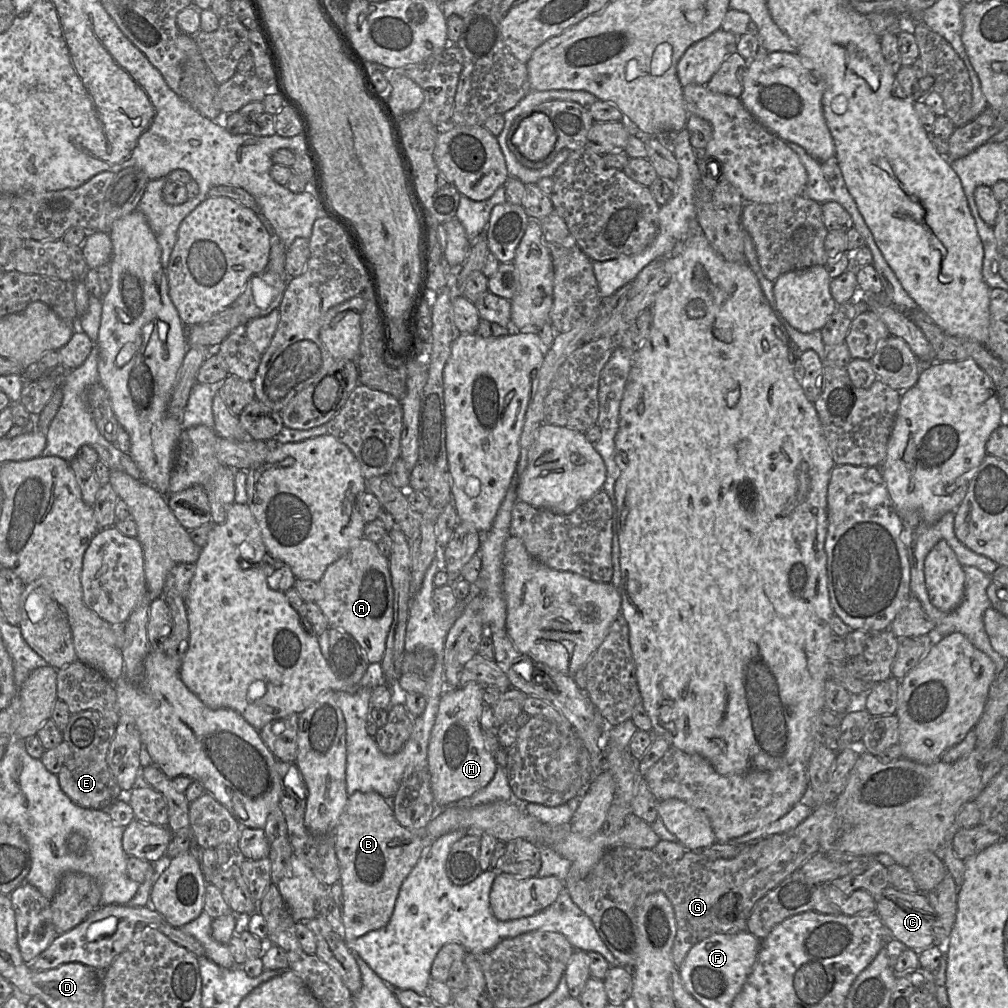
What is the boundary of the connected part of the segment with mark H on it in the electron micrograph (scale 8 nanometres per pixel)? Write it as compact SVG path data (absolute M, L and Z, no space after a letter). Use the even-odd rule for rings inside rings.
M478 683L460 688L447 688L439 703L428 744L428 764L431 789L438 808L451 806L485 788L498 769L495 756L484 745L480 718L484 707L484 689Z

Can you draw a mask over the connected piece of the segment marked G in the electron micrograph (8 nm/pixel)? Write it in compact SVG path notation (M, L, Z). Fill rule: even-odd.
M834 802L813 809L812 813L793 830L776 834L767 839L748 843L741 847L737 856L731 859L710 860L701 851L686 851L684 856L667 863L652 849L617 847L608 850L592 871L581 877L576 866L571 866L565 880L572 901L591 919L601 940L615 957L617 964L628 969L636 961L636 924L635 910L649 894L662 892L671 902L677 924L677 933L672 947L672 959L677 968L685 960L694 945L705 938L719 933L721 919L728 913L739 912L739 917L750 917L756 903L786 877L797 871L820 849L820 836L827 830L835 816Z

